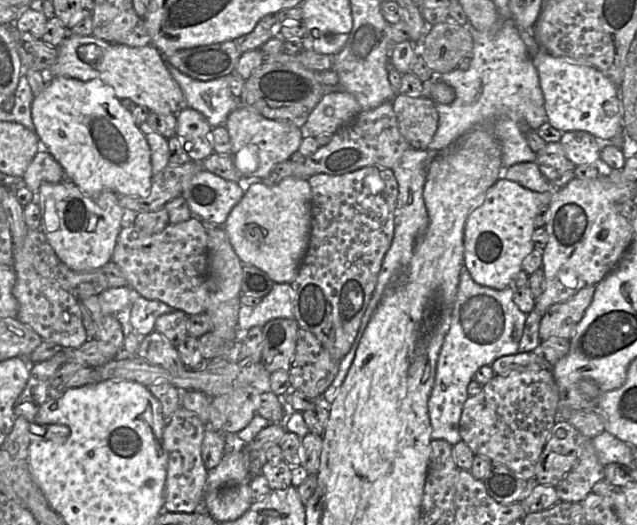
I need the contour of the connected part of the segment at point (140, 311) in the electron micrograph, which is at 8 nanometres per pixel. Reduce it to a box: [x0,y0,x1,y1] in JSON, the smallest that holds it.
[130,297,177,336]

